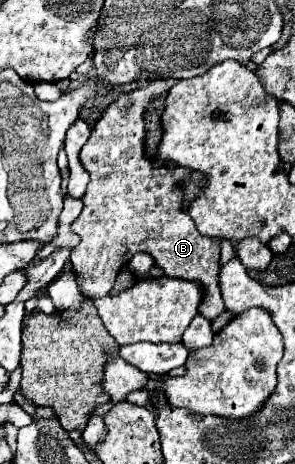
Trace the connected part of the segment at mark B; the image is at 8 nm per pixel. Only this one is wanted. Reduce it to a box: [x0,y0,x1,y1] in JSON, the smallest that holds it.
[70,80,224,320]

